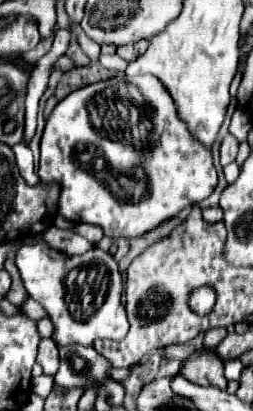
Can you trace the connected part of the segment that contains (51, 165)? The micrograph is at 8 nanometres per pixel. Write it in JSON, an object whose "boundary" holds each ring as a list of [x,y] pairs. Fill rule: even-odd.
{"boundary":[[[146,74],[118,80],[78,88],[56,104],[42,134],[38,176],[46,184],[60,184],[58,214],[66,220],[96,224],[112,240],[132,240],[152,232],[194,202],[208,198],[216,188],[218,176],[210,150],[188,132],[176,114],[172,96],[158,78]],[[106,136],[114,136],[114,140]],[[134,136],[138,136],[138,144]],[[90,146],[96,148],[96,156],[106,160],[108,170],[126,168],[134,180],[136,172],[142,170],[146,180],[142,196],[122,198],[114,194],[108,182],[98,180],[92,162],[88,162],[92,158],[84,158]]]}

